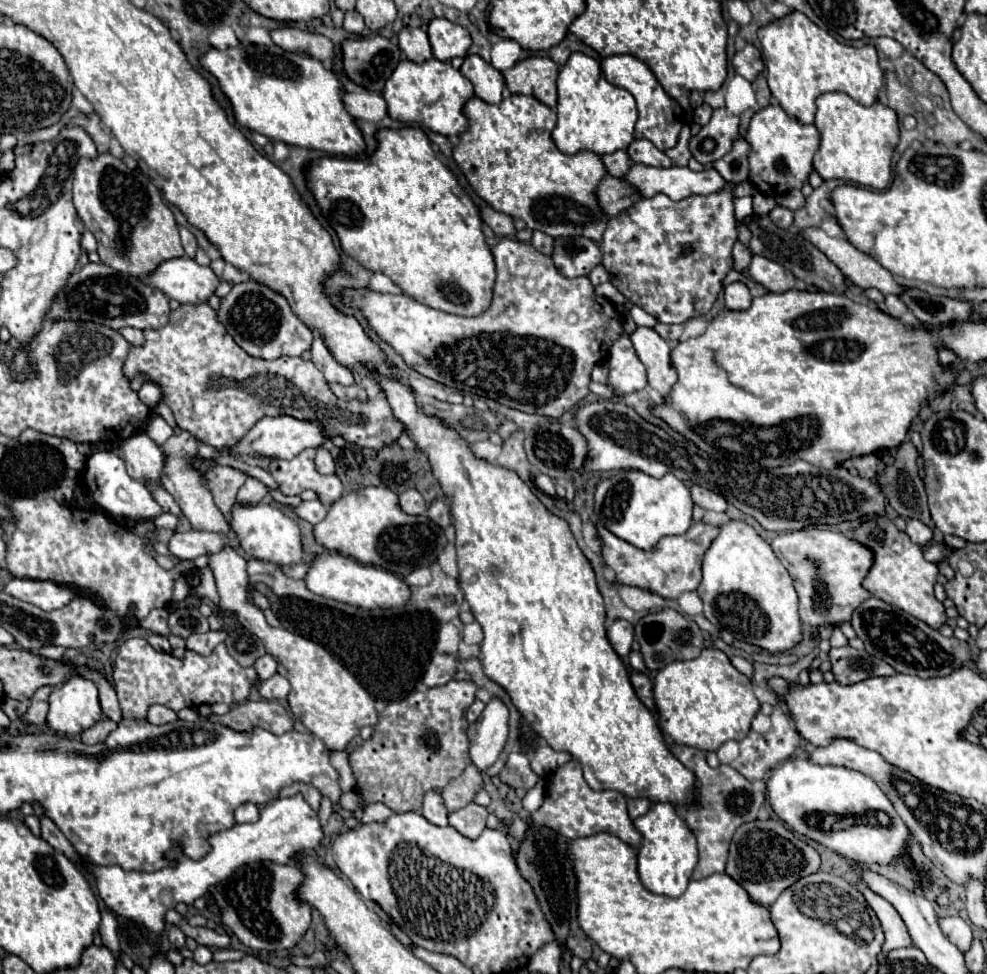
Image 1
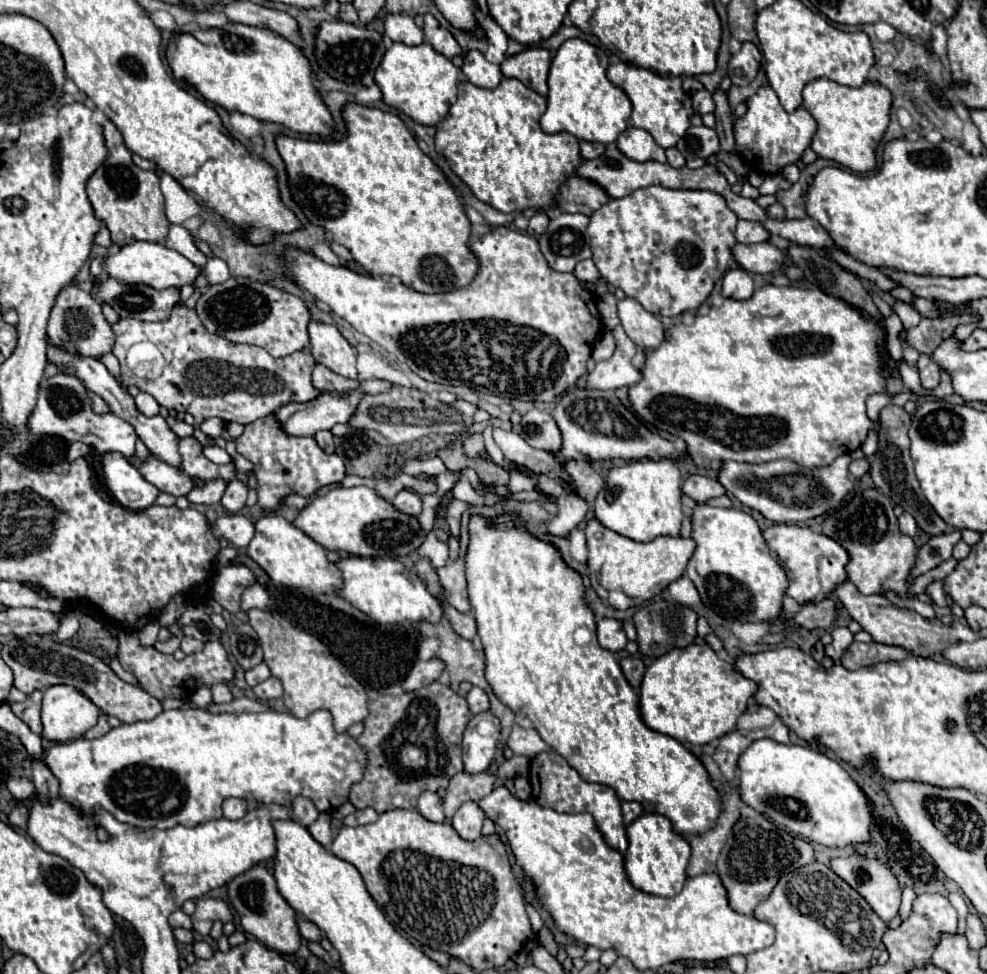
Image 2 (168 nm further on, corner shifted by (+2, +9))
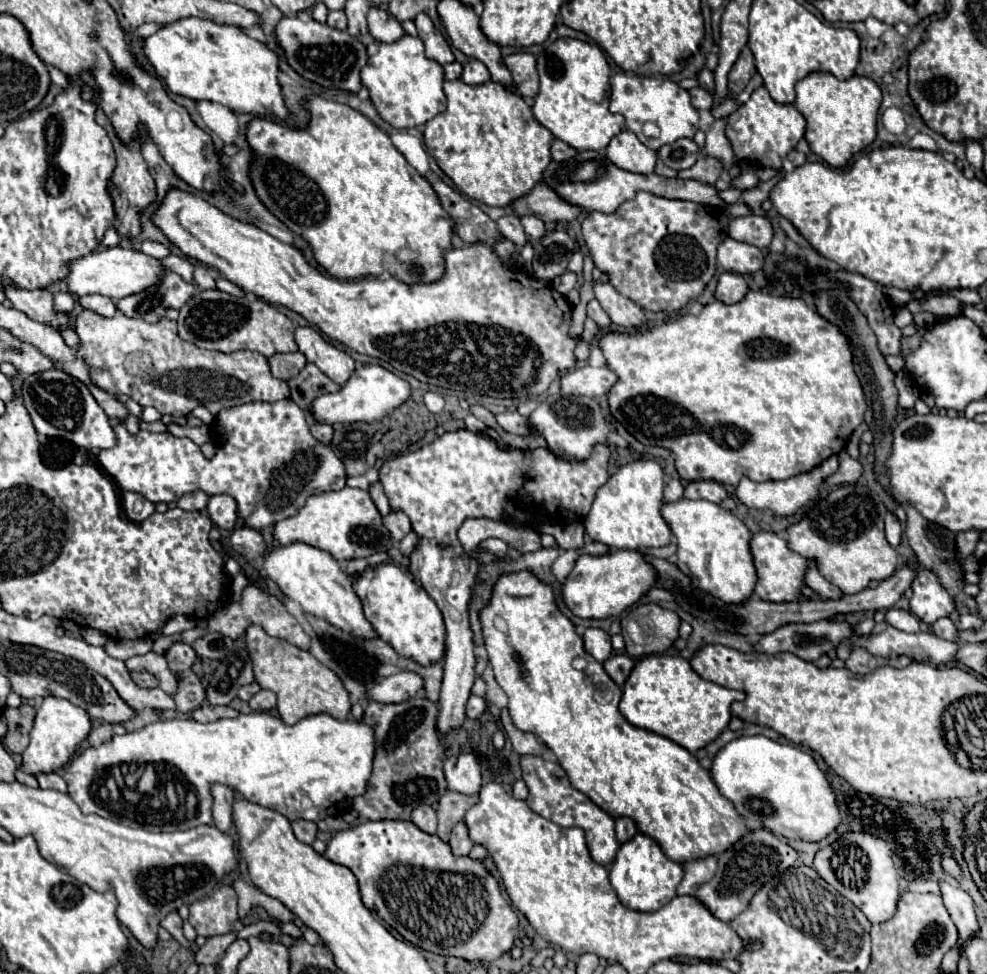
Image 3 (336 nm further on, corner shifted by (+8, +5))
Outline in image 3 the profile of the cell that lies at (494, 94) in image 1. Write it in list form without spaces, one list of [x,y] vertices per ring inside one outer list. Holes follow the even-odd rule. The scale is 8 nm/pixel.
[[[468,60],[464,64],[464,72],[462,72],[462,82],[464,84],[480,86],[480,84],[484,84],[488,80],[490,80],[490,72],[480,60]]]

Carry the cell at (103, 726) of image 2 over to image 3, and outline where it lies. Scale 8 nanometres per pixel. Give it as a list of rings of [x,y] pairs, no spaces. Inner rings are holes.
[[[104,722],[104,724],[100,724],[100,726],[96,726],[96,728],[90,730],[88,742],[90,742],[90,746],[100,746],[102,742],[110,740],[112,734],[114,734],[114,726],[108,724],[108,722]]]

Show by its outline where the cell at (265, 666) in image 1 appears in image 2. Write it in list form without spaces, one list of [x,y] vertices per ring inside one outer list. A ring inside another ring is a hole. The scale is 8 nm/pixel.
[[[264,662],[246,672],[246,684],[248,684],[250,688],[254,688],[254,686],[260,684],[260,682],[264,682],[266,678],[270,678],[270,670],[268,670],[268,666],[266,666]]]

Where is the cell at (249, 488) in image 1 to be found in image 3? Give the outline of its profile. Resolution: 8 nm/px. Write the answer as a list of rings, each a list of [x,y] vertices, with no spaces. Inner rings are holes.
[[[216,494],[210,498],[208,502],[208,514],[210,518],[214,520],[214,524],[218,528],[224,528],[224,530],[232,530],[234,524],[236,524],[236,500],[228,494]]]

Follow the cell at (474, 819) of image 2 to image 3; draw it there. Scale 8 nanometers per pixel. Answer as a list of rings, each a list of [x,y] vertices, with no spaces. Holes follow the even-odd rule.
[[[458,822],[458,824],[452,828],[452,834],[450,834],[448,844],[450,844],[450,848],[452,848],[452,852],[454,852],[456,856],[468,856],[468,854],[470,854],[474,842],[470,840],[468,828],[466,828],[464,822]]]

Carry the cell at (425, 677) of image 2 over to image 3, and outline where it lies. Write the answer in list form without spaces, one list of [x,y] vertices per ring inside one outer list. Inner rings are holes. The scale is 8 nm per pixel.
[[[398,672],[392,674],[380,682],[374,682],[368,688],[368,694],[372,700],[382,702],[382,704],[394,704],[394,702],[404,702],[412,696],[416,696],[416,692],[424,686],[424,680],[420,674],[416,672]]]

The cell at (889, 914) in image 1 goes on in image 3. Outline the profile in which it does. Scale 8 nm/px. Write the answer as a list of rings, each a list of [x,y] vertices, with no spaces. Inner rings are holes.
[[[850,832],[816,854],[814,870],[834,890],[860,908],[872,924],[886,922],[894,916],[898,900],[898,872],[892,864],[892,852],[884,840],[862,832]]]

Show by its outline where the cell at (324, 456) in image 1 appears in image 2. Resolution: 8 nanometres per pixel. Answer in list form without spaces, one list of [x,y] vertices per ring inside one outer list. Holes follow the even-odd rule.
[[[322,430],[322,432],[318,432],[314,438],[316,438],[316,442],[322,446],[322,450],[326,450],[328,454],[334,452],[334,436],[332,436],[330,430]]]

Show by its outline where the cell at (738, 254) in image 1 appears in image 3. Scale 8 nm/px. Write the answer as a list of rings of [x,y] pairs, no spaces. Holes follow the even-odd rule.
[[[754,214],[744,218],[732,218],[728,234],[738,242],[766,248],[772,240],[772,224],[764,216],[754,216]]]

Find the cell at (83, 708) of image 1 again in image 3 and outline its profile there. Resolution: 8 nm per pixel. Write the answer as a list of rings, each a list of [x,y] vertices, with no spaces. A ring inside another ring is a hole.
[[[56,696],[42,698],[42,704],[36,712],[34,728],[30,732],[30,744],[22,752],[24,758],[22,770],[28,774],[38,774],[38,772],[54,772],[56,768],[64,766],[72,758],[80,742],[88,736],[90,728],[92,728],[90,716],[82,708],[70,704],[64,698],[56,698]]]

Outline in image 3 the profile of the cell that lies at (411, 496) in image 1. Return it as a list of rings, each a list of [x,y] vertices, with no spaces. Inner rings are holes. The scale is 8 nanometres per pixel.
[[[402,510],[390,512],[390,514],[384,518],[384,526],[390,530],[392,540],[396,540],[396,542],[400,542],[400,540],[412,530],[412,524],[410,524],[408,516],[406,516]]]

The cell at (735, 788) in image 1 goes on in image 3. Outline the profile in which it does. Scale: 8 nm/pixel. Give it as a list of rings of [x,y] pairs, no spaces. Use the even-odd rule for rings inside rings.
[[[716,856],[696,858],[684,862],[684,878],[678,886],[678,894],[694,894],[704,882],[708,882],[716,872]]]

